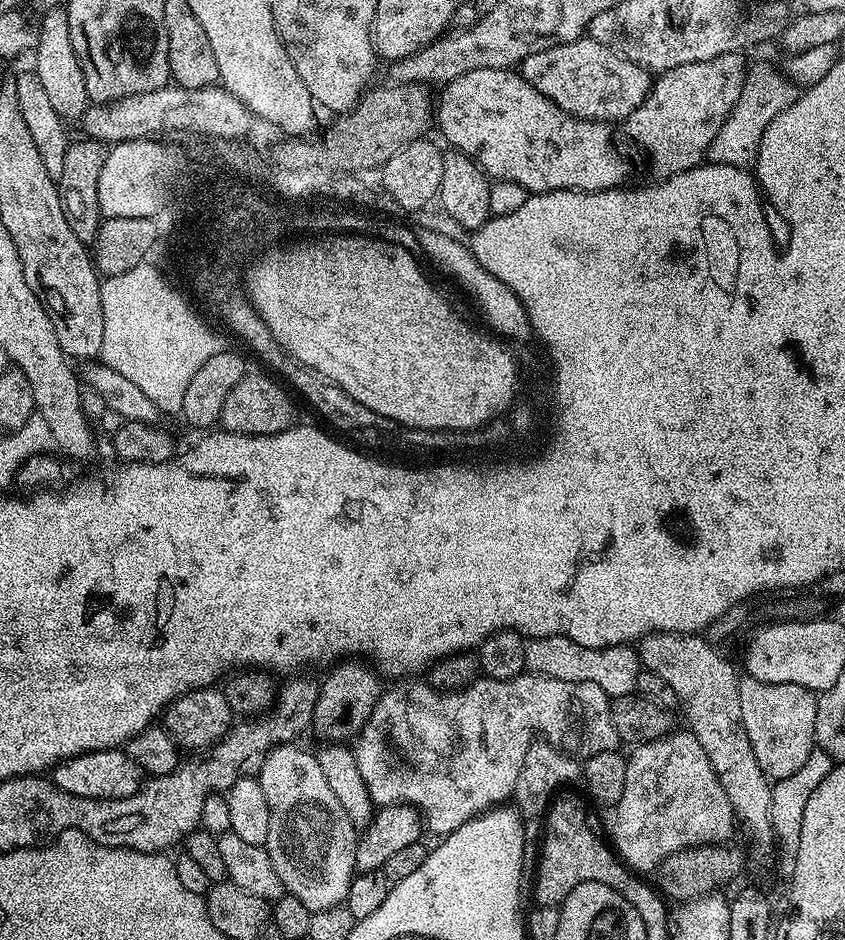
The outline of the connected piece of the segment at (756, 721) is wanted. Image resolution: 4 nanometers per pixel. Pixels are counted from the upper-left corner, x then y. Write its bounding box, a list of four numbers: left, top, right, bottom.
[740,678,817,781]

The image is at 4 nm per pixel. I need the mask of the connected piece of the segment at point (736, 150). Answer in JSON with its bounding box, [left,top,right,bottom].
[706,62,797,167]

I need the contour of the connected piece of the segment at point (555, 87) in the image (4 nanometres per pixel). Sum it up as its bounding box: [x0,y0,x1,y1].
[518,38,654,122]

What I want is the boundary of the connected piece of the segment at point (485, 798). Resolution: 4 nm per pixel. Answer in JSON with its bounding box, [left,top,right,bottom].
[354,674,566,838]

